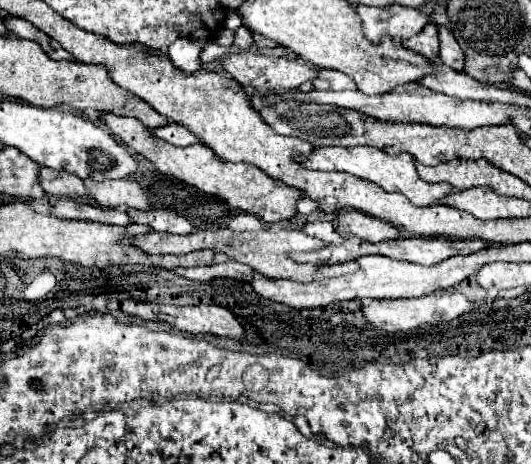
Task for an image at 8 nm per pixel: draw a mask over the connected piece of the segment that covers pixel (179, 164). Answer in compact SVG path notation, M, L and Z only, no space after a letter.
M102 113L102 123L114 135L118 135L128 147L132 147L136 153L150 159L158 171L162 171L170 177L176 177L208 195L216 195L216 197L228 201L232 207L242 209L250 215L256 215L266 223L290 219L296 213L294 205L302 197L302 193L294 187L288 187L288 185L268 177L262 169L258 169L254 165L224 161L208 145L202 145L202 143L196 143L190 147L170 145L164 139L154 137L148 127L144 127L138 119L132 119L132 117L118 117L112 113Z

